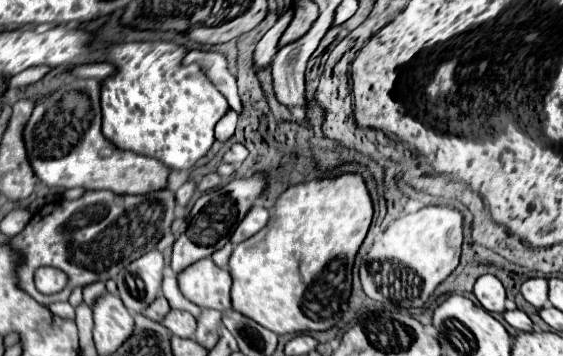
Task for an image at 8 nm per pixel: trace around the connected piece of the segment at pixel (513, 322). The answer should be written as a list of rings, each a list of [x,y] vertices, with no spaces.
[[[506,310],[504,314],[504,320],[512,326],[512,328],[516,328],[516,330],[524,330],[524,332],[530,332],[532,330],[532,322],[530,322],[530,318],[522,312],[522,310]]]

